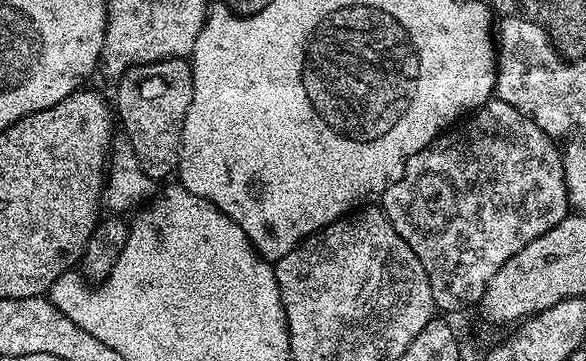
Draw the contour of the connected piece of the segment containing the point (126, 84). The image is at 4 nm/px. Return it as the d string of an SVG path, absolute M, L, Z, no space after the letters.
M166 57L147 65L133 65L117 78L116 117L140 167L156 183L178 167L184 115L192 103L192 71L185 57Z

